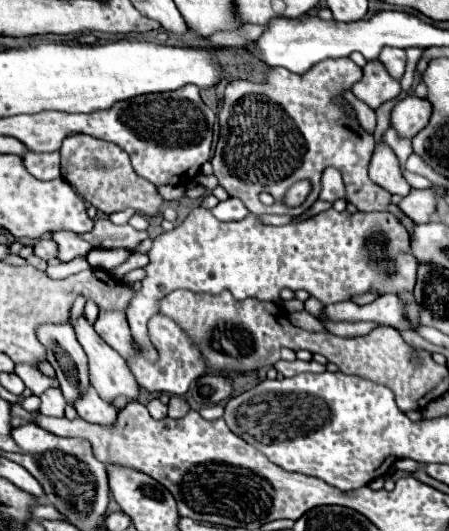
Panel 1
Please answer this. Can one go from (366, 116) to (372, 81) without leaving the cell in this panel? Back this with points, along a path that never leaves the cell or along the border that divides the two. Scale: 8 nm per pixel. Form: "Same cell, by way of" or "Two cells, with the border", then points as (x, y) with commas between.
Two cells, with the border (351, 90), (351, 92), (353, 92), (353, 94), (360, 101), (363, 101), (365, 104), (369, 105), (372, 109), (376, 111)

